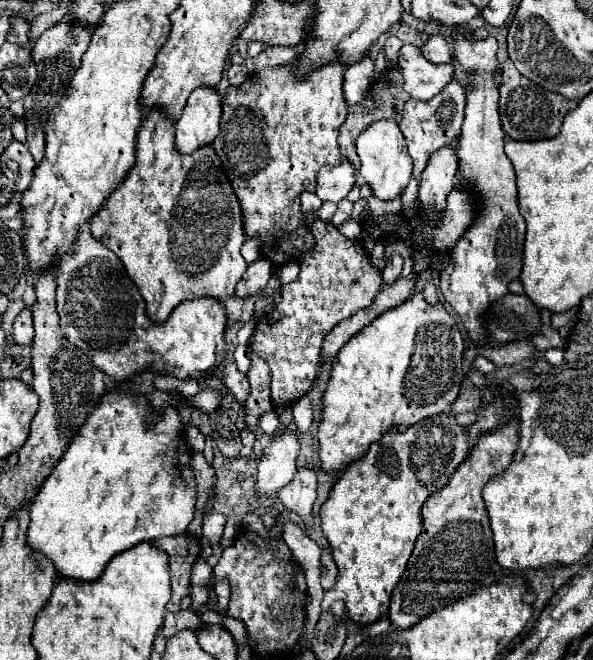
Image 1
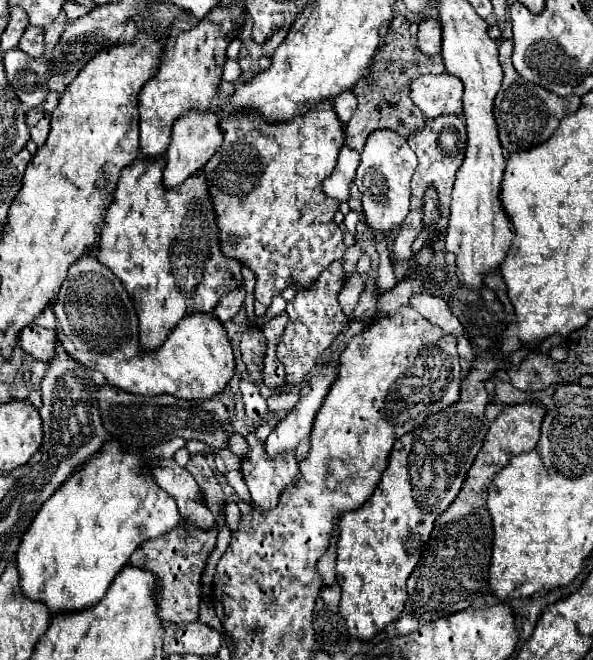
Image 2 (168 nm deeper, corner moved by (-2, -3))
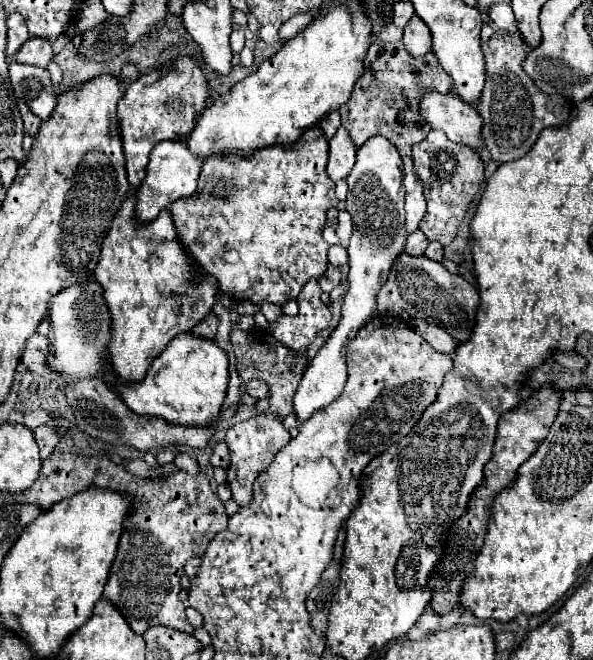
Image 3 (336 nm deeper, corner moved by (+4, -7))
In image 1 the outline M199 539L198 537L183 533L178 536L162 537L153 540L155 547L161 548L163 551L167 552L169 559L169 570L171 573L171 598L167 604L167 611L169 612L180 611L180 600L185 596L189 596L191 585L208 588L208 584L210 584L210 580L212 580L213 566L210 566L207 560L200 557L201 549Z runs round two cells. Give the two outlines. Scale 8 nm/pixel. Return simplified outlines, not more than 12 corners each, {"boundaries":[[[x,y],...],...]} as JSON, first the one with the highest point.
{"boundaries":[[[183,533],[153,540],[167,552],[171,598],[180,611],[191,590],[191,571],[200,557],[198,537]],[[202,557],[191,571],[191,585],[208,588],[213,566]]]}

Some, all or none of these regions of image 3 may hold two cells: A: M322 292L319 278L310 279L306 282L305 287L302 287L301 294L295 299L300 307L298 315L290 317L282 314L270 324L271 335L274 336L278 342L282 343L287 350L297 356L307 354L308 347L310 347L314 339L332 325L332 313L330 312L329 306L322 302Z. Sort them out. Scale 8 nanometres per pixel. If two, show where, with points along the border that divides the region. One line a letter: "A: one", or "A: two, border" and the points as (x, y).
A: one

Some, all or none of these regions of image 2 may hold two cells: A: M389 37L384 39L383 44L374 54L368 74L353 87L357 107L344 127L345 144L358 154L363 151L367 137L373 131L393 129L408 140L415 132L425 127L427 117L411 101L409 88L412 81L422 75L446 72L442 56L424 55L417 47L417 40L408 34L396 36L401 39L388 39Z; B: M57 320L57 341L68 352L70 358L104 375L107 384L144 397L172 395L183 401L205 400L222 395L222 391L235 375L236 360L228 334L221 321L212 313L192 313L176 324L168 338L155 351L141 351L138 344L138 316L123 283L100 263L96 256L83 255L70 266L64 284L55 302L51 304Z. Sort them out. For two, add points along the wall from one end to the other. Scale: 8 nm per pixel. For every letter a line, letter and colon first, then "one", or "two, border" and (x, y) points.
A: one
B: one

